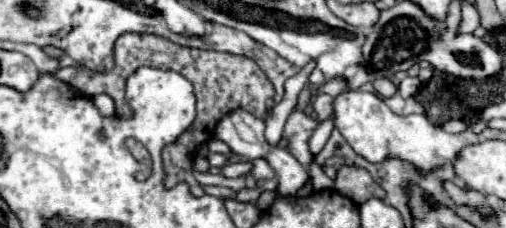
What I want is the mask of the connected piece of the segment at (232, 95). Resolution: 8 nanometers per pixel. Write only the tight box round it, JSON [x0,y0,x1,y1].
[54,33,274,197]

